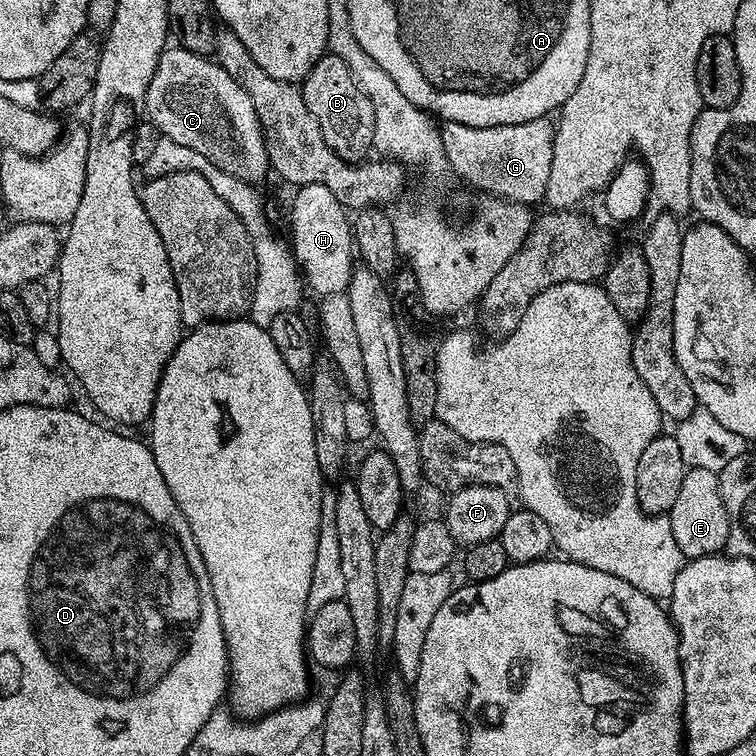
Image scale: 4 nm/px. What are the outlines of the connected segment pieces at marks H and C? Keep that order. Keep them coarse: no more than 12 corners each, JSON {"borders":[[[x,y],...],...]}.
{"borders":[[[326,186],[292,200],[290,251],[305,285],[344,292],[354,228]],[[165,47],[147,119],[249,182],[269,175],[250,94],[215,59]]]}

